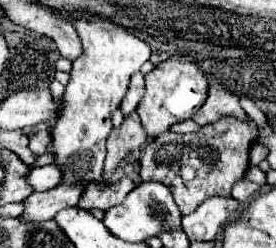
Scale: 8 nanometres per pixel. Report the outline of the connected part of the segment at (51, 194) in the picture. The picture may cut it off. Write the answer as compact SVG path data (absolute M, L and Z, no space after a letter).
M60 183L54 189L48 189L42 193L32 193L30 199L22 201L26 211L20 219L34 219L34 221L54 219L54 215L58 211L62 211L66 207L78 207L82 191L84 191L84 185Z

